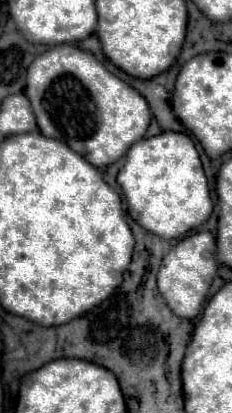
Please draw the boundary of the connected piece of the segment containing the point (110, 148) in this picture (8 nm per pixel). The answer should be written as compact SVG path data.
M55 45L37 55L27 69L25 95L41 133L67 143L95 167L119 161L145 135L151 121L145 97L109 73L89 51L75 45Z

